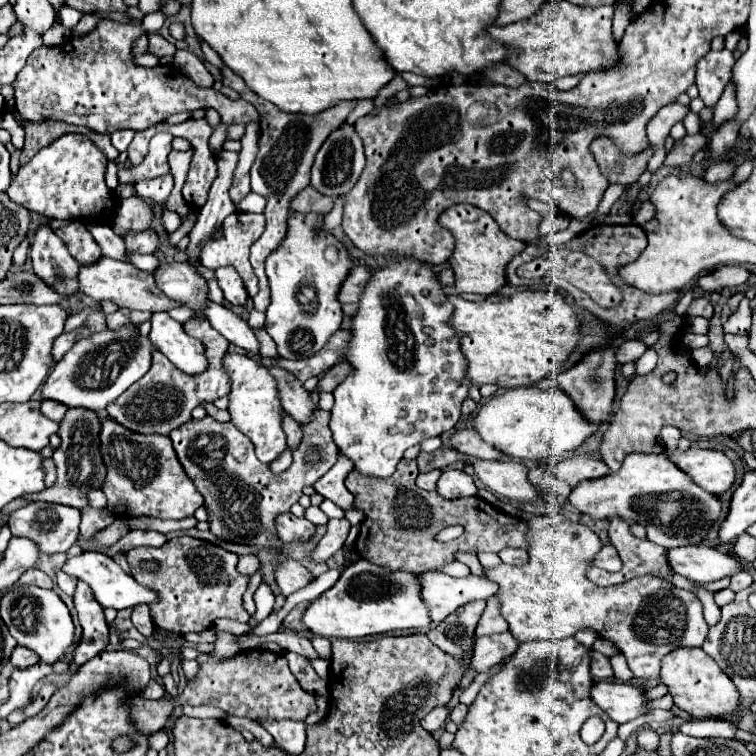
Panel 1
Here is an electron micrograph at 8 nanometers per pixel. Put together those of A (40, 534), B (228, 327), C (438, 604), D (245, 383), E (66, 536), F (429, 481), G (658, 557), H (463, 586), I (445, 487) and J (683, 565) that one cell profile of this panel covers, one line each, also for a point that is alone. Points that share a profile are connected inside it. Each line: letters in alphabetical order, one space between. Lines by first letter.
A E
B
C H
D
F
G
I
J

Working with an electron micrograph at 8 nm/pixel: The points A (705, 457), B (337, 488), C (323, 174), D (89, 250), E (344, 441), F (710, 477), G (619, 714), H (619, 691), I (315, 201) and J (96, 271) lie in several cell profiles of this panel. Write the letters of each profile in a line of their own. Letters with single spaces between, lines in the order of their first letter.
A F
B
C
D
E
G H
I
J

